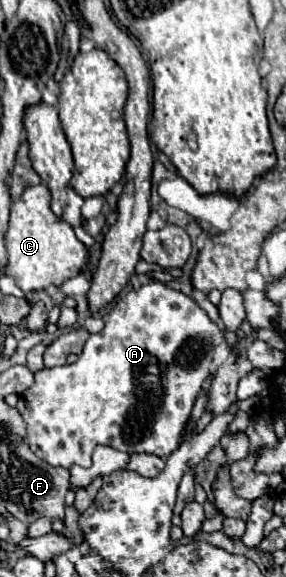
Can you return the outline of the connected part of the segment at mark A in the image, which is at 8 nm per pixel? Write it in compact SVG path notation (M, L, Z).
M150 281L116 301L100 333L90 335L76 363L40 369L34 383L18 397L16 409L28 425L28 445L46 463L70 469L72 465L90 467L96 445L108 445L124 453L152 453L168 457L186 433L190 413L204 381L214 369L214 349L224 341L220 329L206 311L188 295Z

